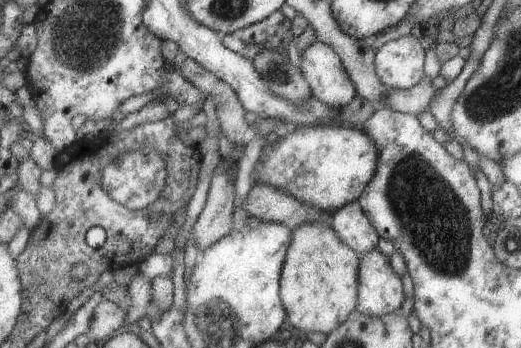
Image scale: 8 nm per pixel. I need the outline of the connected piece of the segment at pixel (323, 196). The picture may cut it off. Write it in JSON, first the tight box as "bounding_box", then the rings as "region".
{"bounding_box":[252,125,378,215],"region":[[[307,125],[297,129],[291,127],[288,134],[276,137],[273,143],[263,146],[254,165],[252,185],[268,185],[329,215],[345,204],[357,200],[364,187],[371,182],[376,158],[378,154],[372,139],[360,129],[340,125]]]}

